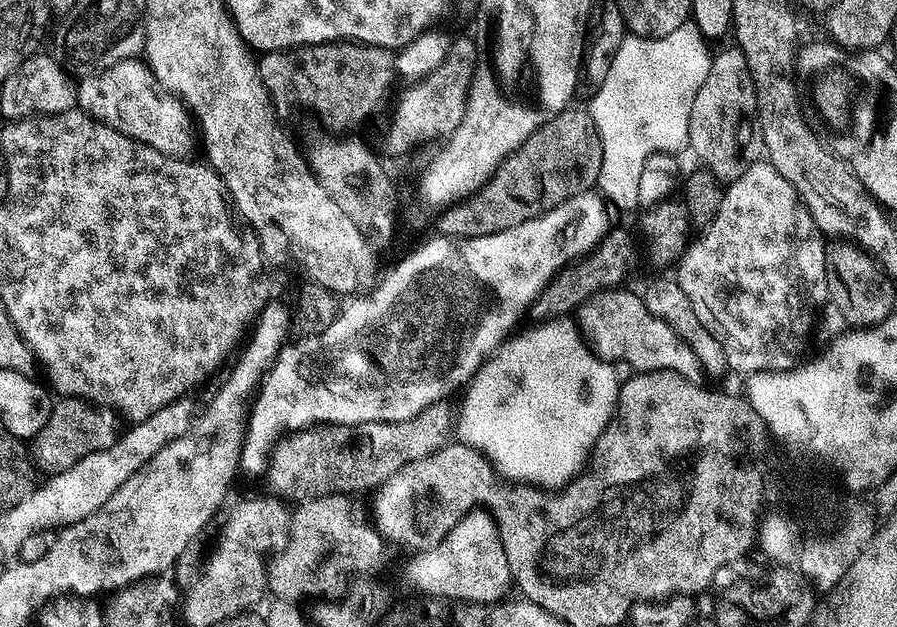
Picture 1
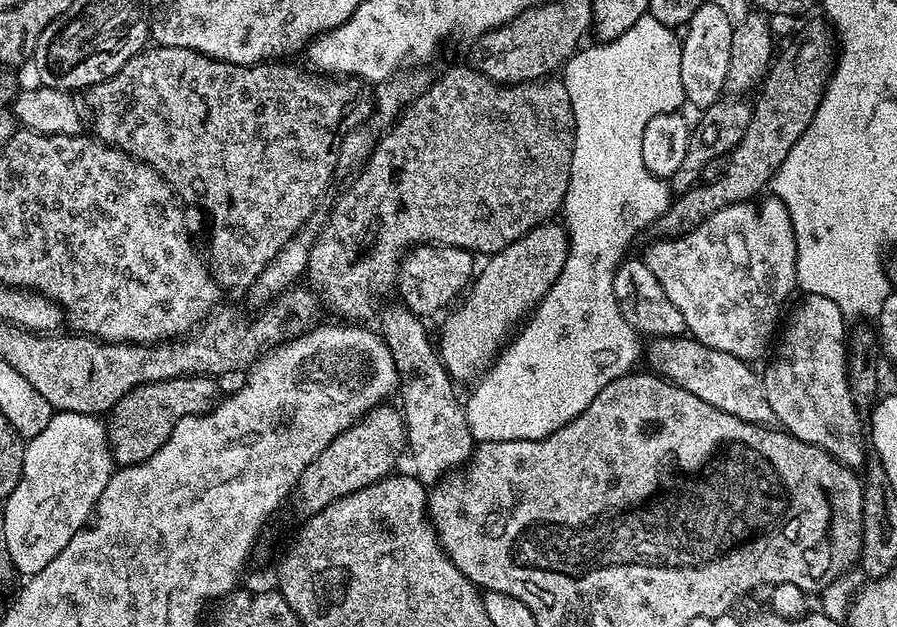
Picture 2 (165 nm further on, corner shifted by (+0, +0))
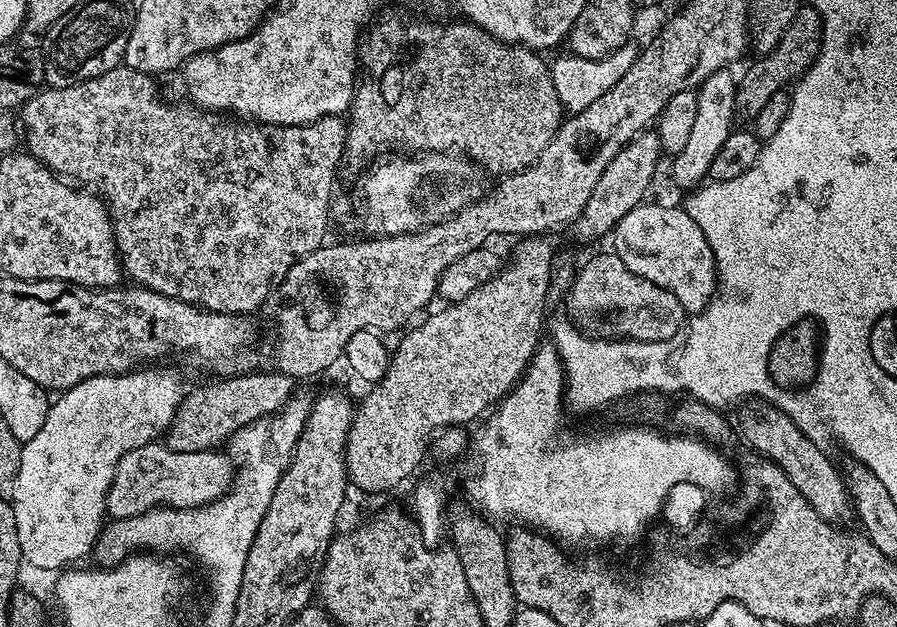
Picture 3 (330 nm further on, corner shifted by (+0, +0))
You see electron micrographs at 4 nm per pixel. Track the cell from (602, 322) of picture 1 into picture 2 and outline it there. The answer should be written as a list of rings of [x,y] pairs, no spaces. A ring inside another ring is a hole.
[[[688,334],[657,335],[655,339],[646,344],[647,367],[653,373],[663,376],[682,390],[690,390],[694,398],[702,398],[702,402],[710,402],[710,406],[718,406],[718,410],[726,410],[726,414],[742,418],[742,422],[765,426],[776,424],[774,409],[766,398],[764,377],[752,369],[755,367],[749,361],[740,360],[722,350],[714,350]]]

